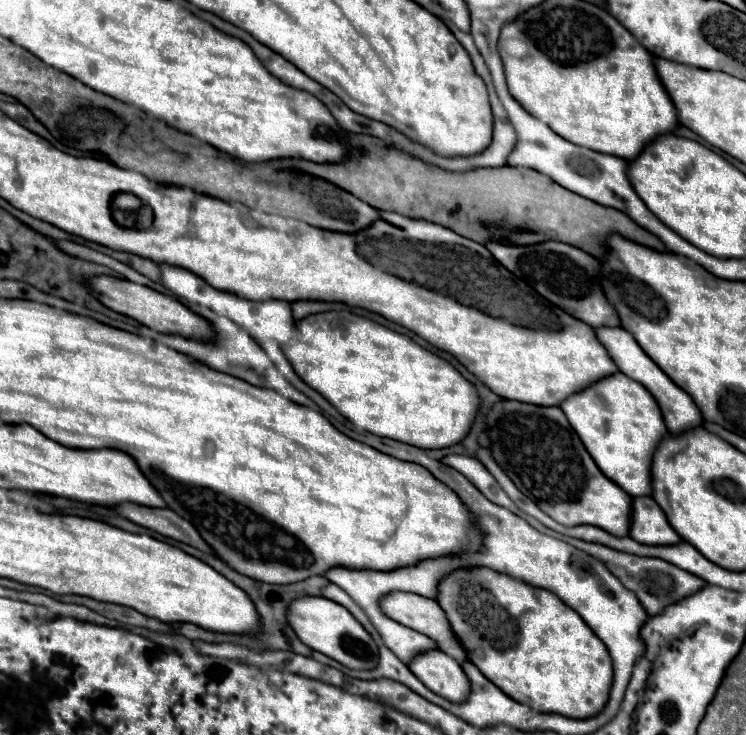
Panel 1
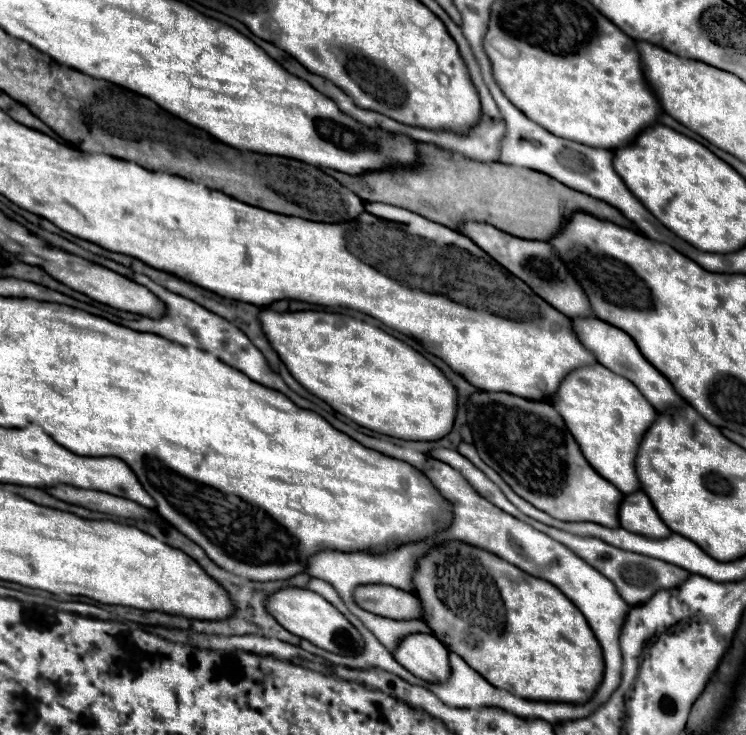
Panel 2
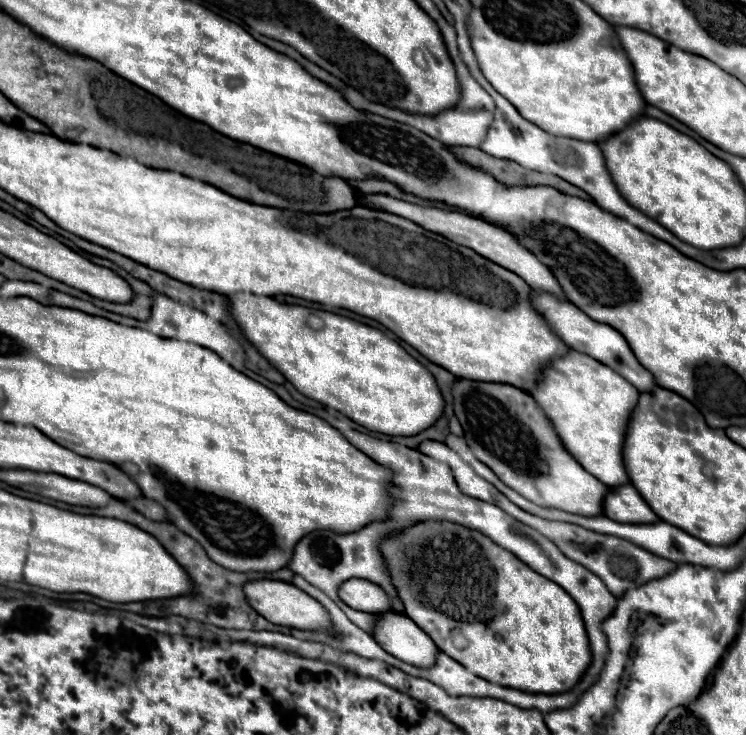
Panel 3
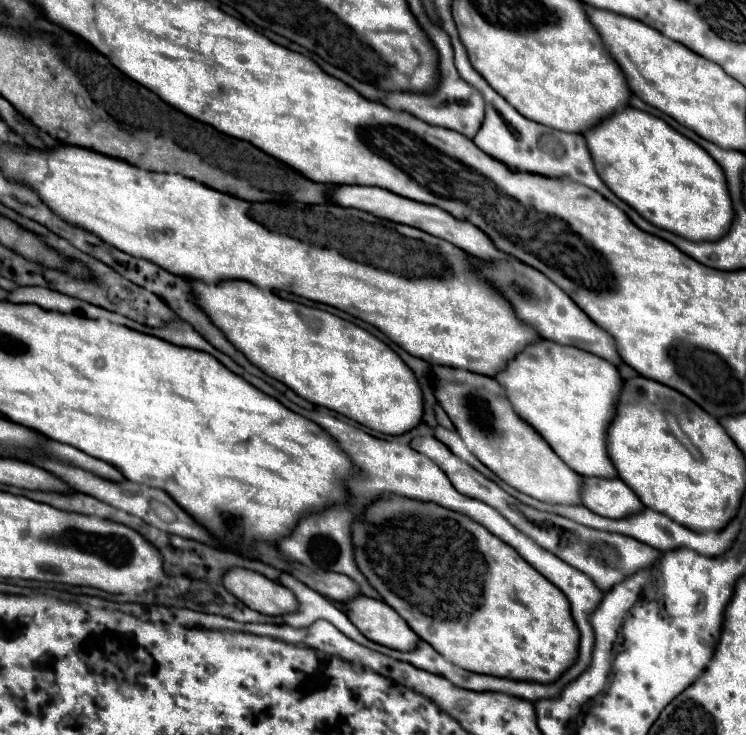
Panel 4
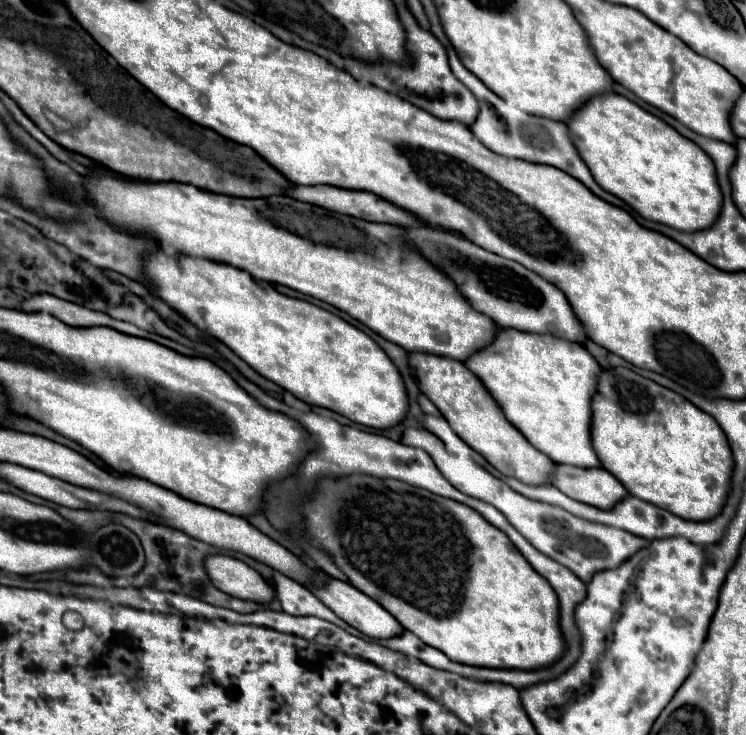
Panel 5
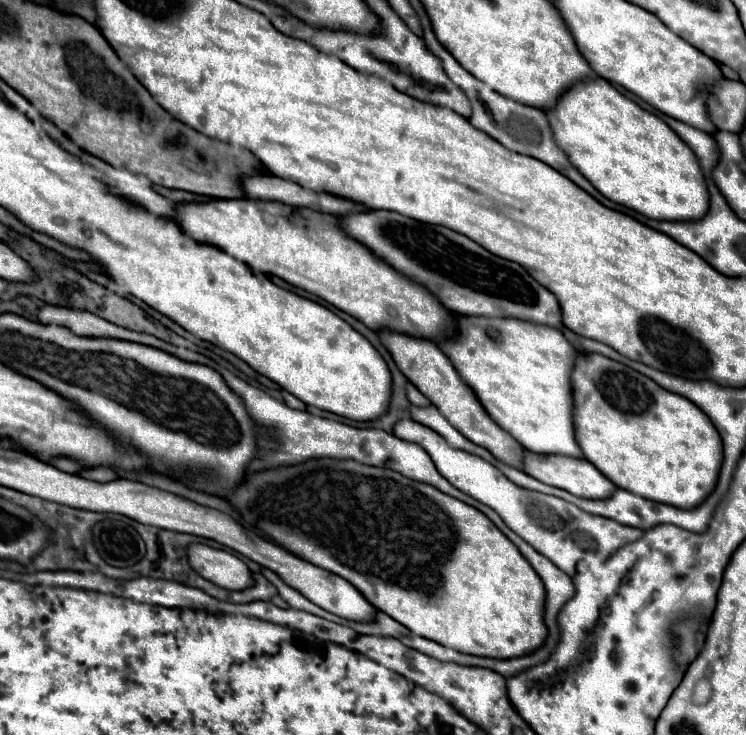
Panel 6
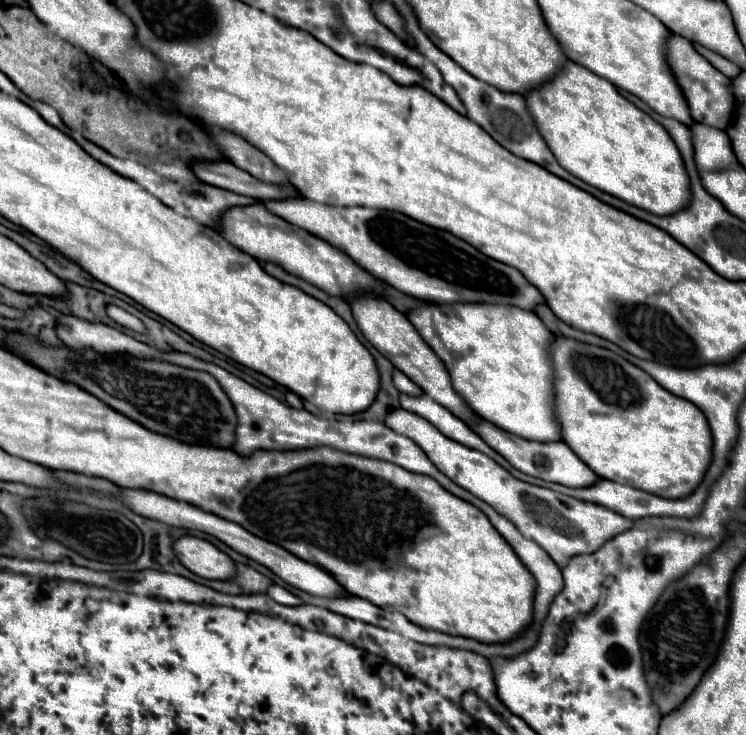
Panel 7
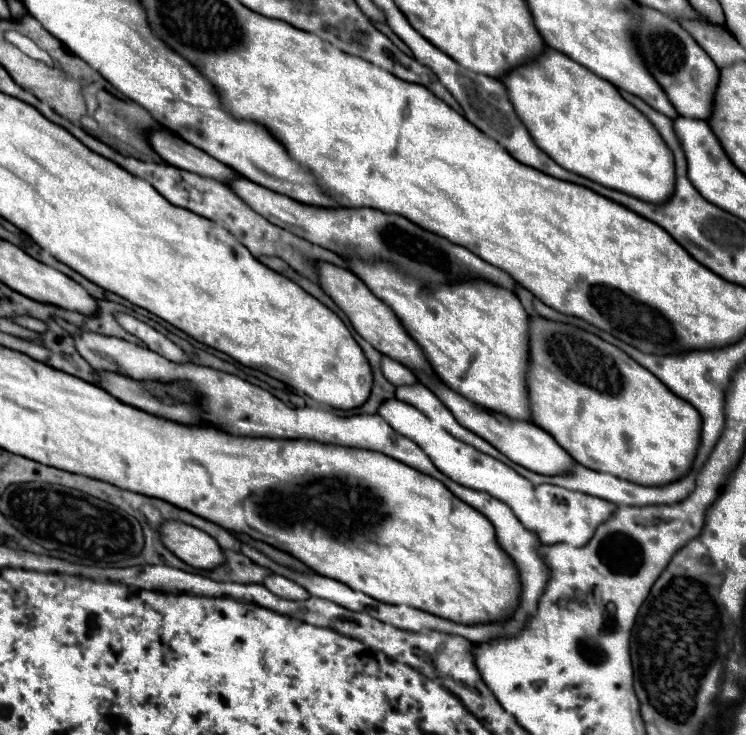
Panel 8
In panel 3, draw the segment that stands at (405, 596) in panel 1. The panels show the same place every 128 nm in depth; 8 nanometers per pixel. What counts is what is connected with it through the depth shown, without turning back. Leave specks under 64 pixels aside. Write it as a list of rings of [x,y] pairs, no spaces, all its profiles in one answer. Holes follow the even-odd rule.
[[[356,578],[346,580],[340,584],[338,594],[354,610],[362,610],[362,612],[392,610],[388,596],[368,580],[356,580]]]

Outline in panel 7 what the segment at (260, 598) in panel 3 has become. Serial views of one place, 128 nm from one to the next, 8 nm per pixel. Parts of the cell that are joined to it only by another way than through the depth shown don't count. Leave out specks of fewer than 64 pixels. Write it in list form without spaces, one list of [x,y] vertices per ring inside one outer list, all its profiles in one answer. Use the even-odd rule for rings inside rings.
[[[180,536],[172,548],[178,560],[188,570],[192,570],[194,574],[202,578],[230,580],[232,576],[236,576],[234,560],[228,554],[220,552],[208,540],[202,540],[196,536]]]

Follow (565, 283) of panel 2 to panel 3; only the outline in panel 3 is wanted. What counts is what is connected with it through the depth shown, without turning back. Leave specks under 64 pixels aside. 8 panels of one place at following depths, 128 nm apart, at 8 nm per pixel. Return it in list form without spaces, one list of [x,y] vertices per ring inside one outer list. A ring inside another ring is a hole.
[[[358,192],[356,194],[356,204],[360,204],[360,206],[376,206],[378,210],[384,210],[388,214],[396,214],[396,216],[402,216],[402,218],[406,218],[410,222],[416,222],[422,228],[438,232],[438,234],[450,238],[456,244],[472,248],[480,256],[484,256],[484,258],[508,268],[510,272],[516,272],[532,288],[540,288],[544,292],[552,292],[552,294],[558,294],[558,296],[566,298],[562,288],[560,288],[560,284],[556,284],[556,278],[552,276],[552,272],[548,272],[548,268],[544,268],[544,264],[540,264],[540,260],[530,256],[530,252],[526,248],[520,248],[516,244],[516,240],[512,236],[508,236],[508,232],[504,232],[504,230],[500,230],[500,228],[496,228],[496,226],[492,226],[492,224],[488,224],[484,220],[476,220],[472,216],[458,214],[458,212],[446,212],[446,210],[440,210],[440,208],[424,208],[424,206],[418,206],[418,204],[396,200],[396,198],[386,196],[386,194],[364,194],[364,192]]]

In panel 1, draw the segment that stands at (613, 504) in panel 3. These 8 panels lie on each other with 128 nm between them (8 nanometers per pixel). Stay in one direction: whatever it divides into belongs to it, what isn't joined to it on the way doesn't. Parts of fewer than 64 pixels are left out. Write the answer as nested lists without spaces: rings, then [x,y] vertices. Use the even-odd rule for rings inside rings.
[[[650,496],[632,498],[630,536],[642,544],[678,544],[680,536],[668,524],[666,514]]]

